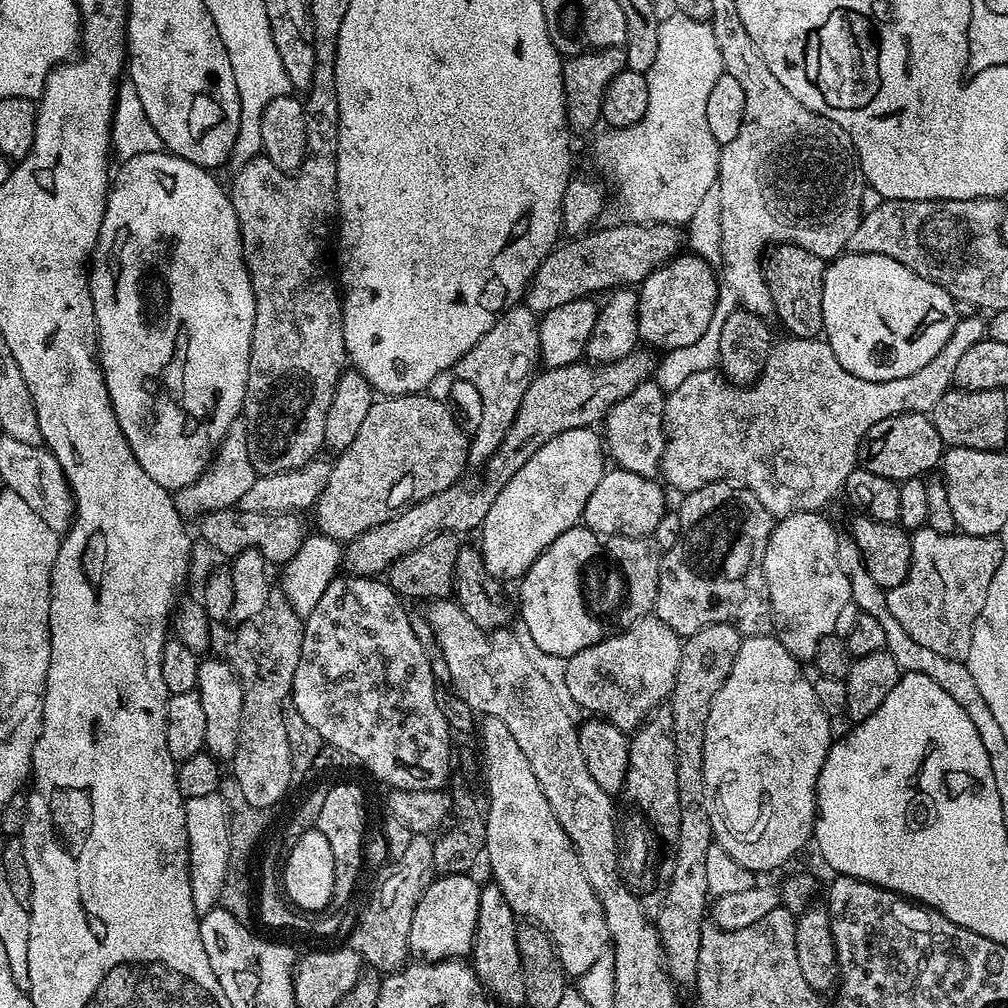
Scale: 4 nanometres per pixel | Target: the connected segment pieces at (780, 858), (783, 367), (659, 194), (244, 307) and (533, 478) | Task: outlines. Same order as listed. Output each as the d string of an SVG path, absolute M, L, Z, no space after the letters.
M775 635L746 636L741 639L738 646L738 658L734 658L734 666L730 666L730 674L726 674L726 682L714 694L710 702L710 714L706 714L706 738L704 739L704 781L710 797L712 835L715 843L722 846L722 850L738 866L750 870L753 874L772 872L775 868L783 866L787 860L792 860L804 847L809 847L814 836L816 826L816 783L818 774L826 762L826 754L832 749L834 735L832 736L833 721L824 713L822 706L818 706L818 694L814 694L814 683L803 672L801 661L796 660L782 646L782 642Z
M980 314L972 315L976 316L961 315L954 326L954 334L946 342L946 346L942 346L942 350L938 350L938 354L934 354L934 358L930 358L930 362L926 362L926 366L922 366L922 370L918 370L914 374L906 374L906 378L894 378L886 382L870 382L866 378L858 378L854 374L850 374L850 370L846 370L842 366L842 362L838 362L838 358L834 358L834 350L830 350L827 340L823 338L807 340L797 336L784 338L780 345L777 343L769 351L763 372L751 384L737 386L731 380L726 380L723 372L719 370L702 370L702 374L693 374L691 378L686 378L686 382L682 382L682 386L667 393L665 399L664 434L667 440L664 443L664 456L660 462L663 479L665 481L668 479L680 491L680 494L693 492L707 484L721 482L731 482L737 486L749 488L758 498L758 502L762 502L762 506L766 506L766 510L773 518L793 516L795 512L820 512L824 510L828 500L834 499L836 495L838 497L841 495L846 478L850 478L850 474L856 471L858 467L856 455L860 449L860 443L866 430L870 430L870 426L874 426L874 422L882 422L882 418L890 418L903 412L931 413L934 402L938 402L938 398L942 398L942 394L946 394L949 388L953 387L952 379L958 362L966 354L966 350L970 350L970 346L974 346L974 342L983 340L986 336L985 317Z
M673 11L672 16L660 20L658 30L658 54L654 66L648 71L650 102L642 122L634 126L604 130L595 137L592 160L596 168L612 180L616 196L624 207L624 212L633 224L675 224L687 225L688 220L698 210L706 190L716 186L716 170L720 161L722 145L714 142L706 123L706 101L714 82L725 72L722 54L718 54L718 42L714 42L714 30L707 20L695 20L686 14Z
M167 150L154 154L138 154L123 161L119 167L117 172L115 169L110 180L102 230L98 234L96 249L92 251L88 270L88 285L96 319L96 351L106 382L106 390L110 394L112 409L118 418L118 426L122 434L126 434L126 442L130 442L130 450L134 450L138 466L142 466L142 470L150 474L150 478L154 478L158 486L179 490L190 486L210 467L216 449L223 442L230 426L241 415L254 334L256 299L248 277L248 267L244 264L244 247L240 241L240 227L231 195L226 191L225 185L223 188L212 177L215 175L209 169L194 166L194 162L186 162L186 158L176 156Z
M595 427L575 428L550 438L550 442L546 442L546 446L541 446L530 457L530 462L526 462L526 466L522 466L522 470L518 470L518 474L514 474L514 478L510 478L506 486L502 486L498 498L494 498L494 506L490 506L490 514L486 514L478 532L478 537L480 536L478 547L484 555L486 570L490 570L490 574L497 580L509 582L508 580L515 581L523 576L526 570L530 570L535 560L548 549L550 542L558 538L558 534L575 528L581 523L586 498L594 494L594 486L598 486L606 470L605 441L601 433L596 431Z

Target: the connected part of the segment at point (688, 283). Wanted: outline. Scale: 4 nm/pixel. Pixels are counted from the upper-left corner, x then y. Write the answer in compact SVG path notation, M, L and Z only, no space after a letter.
M677 254L661 268L655 268L639 285L637 337L643 343L645 340L649 349L690 346L690 342L698 342L698 338L706 334L706 326L710 326L714 318L718 295L718 278L712 274L711 268L709 261L701 256Z

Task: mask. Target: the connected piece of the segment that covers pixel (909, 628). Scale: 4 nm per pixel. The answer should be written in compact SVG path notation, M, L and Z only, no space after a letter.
M927 526L915 529L911 538L910 570L898 586L887 589L886 606L890 606L890 614L894 614L902 630L906 630L906 634L910 634L914 642L926 646L926 650L934 650L934 654L942 654L942 658L967 661L978 610L982 610L982 602L986 602L990 578L994 578L994 570L998 568L998 562L1002 558L999 539L996 536L971 536L959 530L938 534L938 530Z

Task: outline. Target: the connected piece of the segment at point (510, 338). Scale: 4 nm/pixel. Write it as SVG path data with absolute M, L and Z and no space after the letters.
M527 306L509 307L496 317L494 326L490 326L487 333L482 334L466 354L462 354L454 369L455 379L474 382L478 395L482 397L482 423L468 446L469 465L487 464L498 446L502 446L502 438L506 438L506 430L510 430L518 414L518 406L522 406L522 398L541 364L538 316Z

